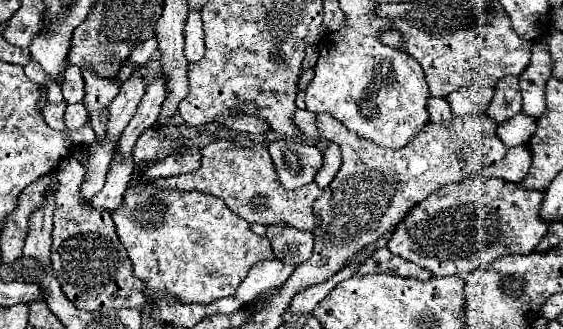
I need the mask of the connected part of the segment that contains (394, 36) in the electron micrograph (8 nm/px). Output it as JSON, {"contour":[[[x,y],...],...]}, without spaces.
{"contour":[[[390,30],[380,33],[380,39],[391,48],[399,49],[401,47],[402,36],[399,31]]]}

